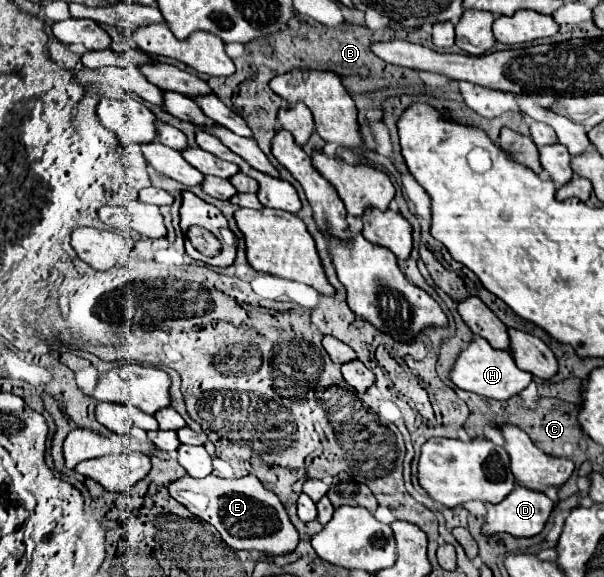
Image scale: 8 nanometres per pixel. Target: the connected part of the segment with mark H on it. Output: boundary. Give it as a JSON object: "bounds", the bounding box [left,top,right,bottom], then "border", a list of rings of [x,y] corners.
{"bounds":[451,336,533,400],"border":[[[475,336],[471,340],[471,344],[459,354],[459,358],[451,370],[451,382],[457,388],[469,390],[479,396],[493,398],[493,400],[509,400],[509,398],[517,396],[523,388],[529,386],[531,380],[533,380],[533,376],[525,370],[519,370],[513,362],[513,356],[507,350],[497,350],[485,338],[479,338],[479,336]]]}

